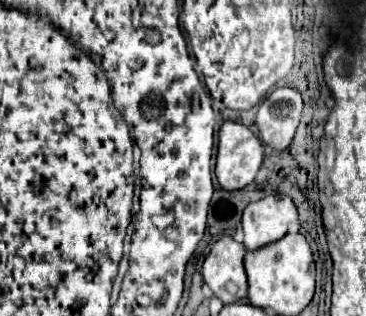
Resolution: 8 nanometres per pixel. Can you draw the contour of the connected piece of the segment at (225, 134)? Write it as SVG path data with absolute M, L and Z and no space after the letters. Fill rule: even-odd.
M226 121L218 133L216 179L226 191L236 191L254 181L264 161L262 141L242 123Z

